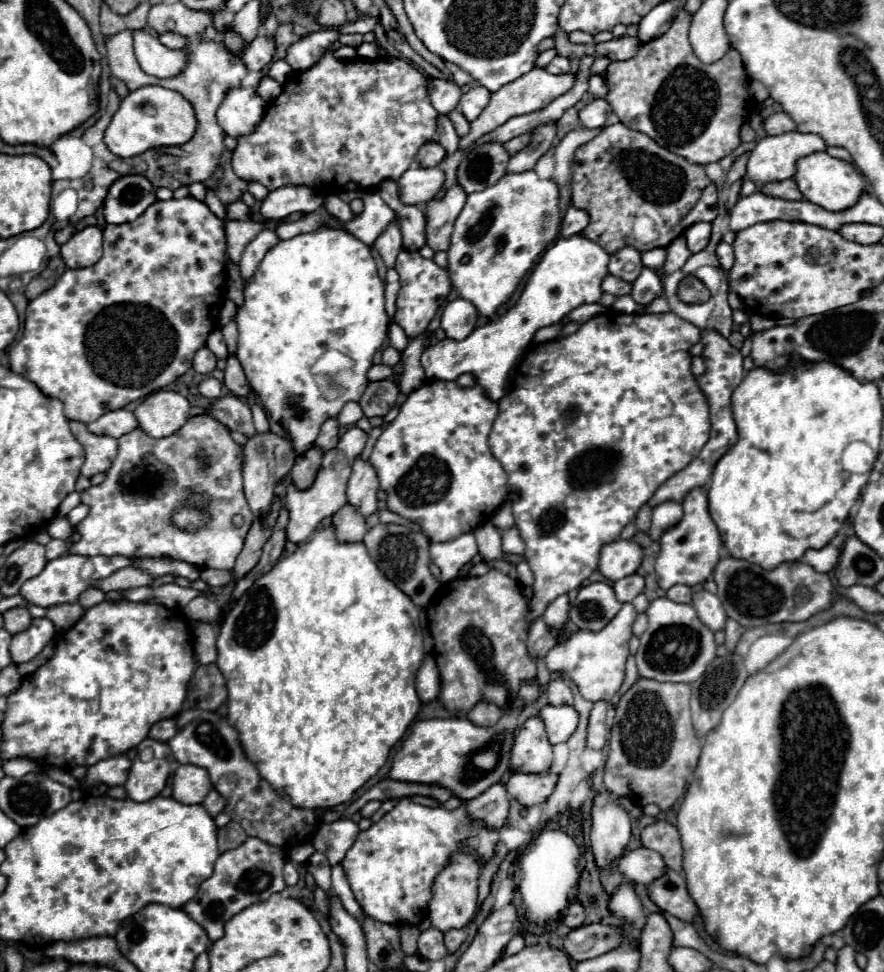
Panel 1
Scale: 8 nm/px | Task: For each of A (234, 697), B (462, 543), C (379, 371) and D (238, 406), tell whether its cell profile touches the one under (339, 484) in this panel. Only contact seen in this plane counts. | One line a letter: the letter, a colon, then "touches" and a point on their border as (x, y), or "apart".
A: touches (309, 537)
B: apart
C: apart
D: apart

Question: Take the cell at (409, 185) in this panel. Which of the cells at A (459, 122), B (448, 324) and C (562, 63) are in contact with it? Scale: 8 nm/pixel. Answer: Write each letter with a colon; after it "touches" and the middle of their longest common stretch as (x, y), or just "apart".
A: apart
B: apart
C: apart

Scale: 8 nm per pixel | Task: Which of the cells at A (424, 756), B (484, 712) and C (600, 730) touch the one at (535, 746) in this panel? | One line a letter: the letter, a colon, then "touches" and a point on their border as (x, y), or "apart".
A: touches (511, 753)
B: apart
C: apart

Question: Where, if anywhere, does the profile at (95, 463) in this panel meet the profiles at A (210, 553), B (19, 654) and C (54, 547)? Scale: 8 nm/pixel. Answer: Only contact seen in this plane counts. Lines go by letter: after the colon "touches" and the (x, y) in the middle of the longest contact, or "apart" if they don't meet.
A: touches (115, 456)
B: apart
C: apart

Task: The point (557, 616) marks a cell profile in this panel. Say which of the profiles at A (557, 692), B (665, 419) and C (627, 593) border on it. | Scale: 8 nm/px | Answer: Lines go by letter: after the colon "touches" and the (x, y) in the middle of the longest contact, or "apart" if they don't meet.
A: apart
B: touches (553, 600)
C: apart

